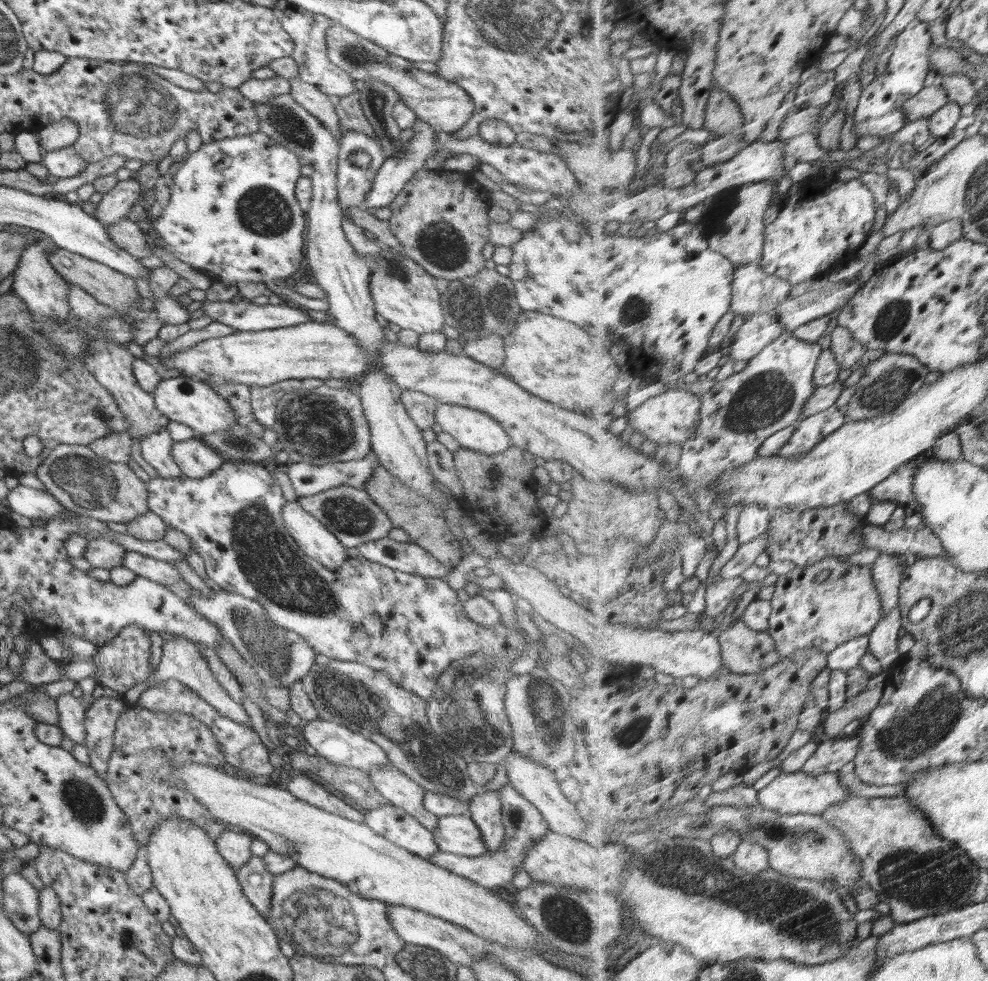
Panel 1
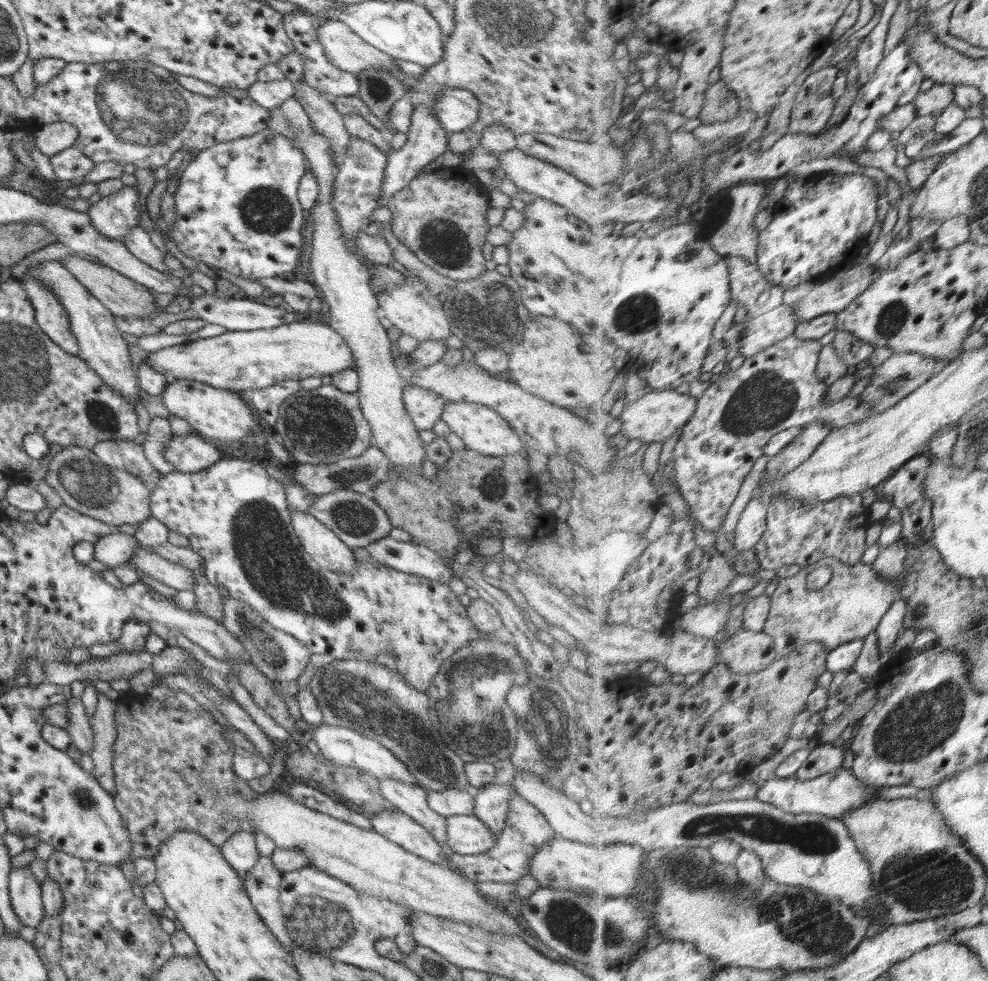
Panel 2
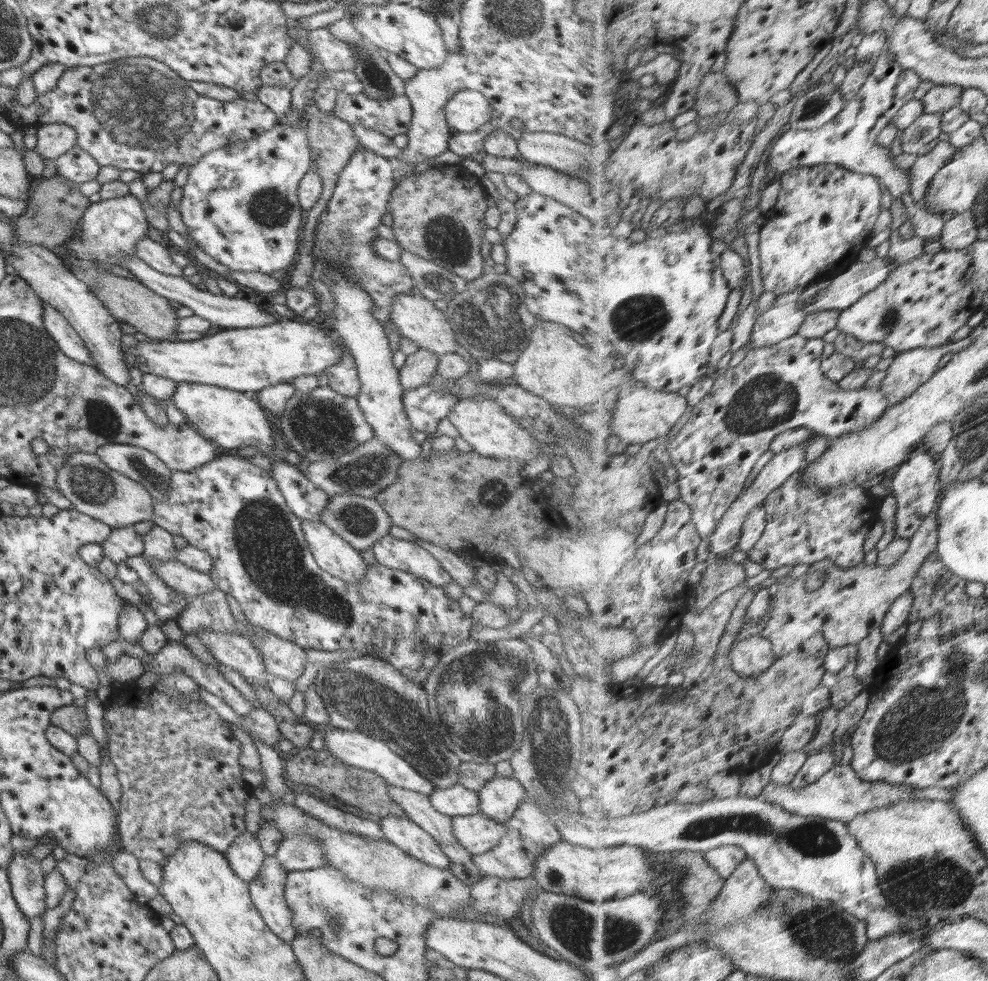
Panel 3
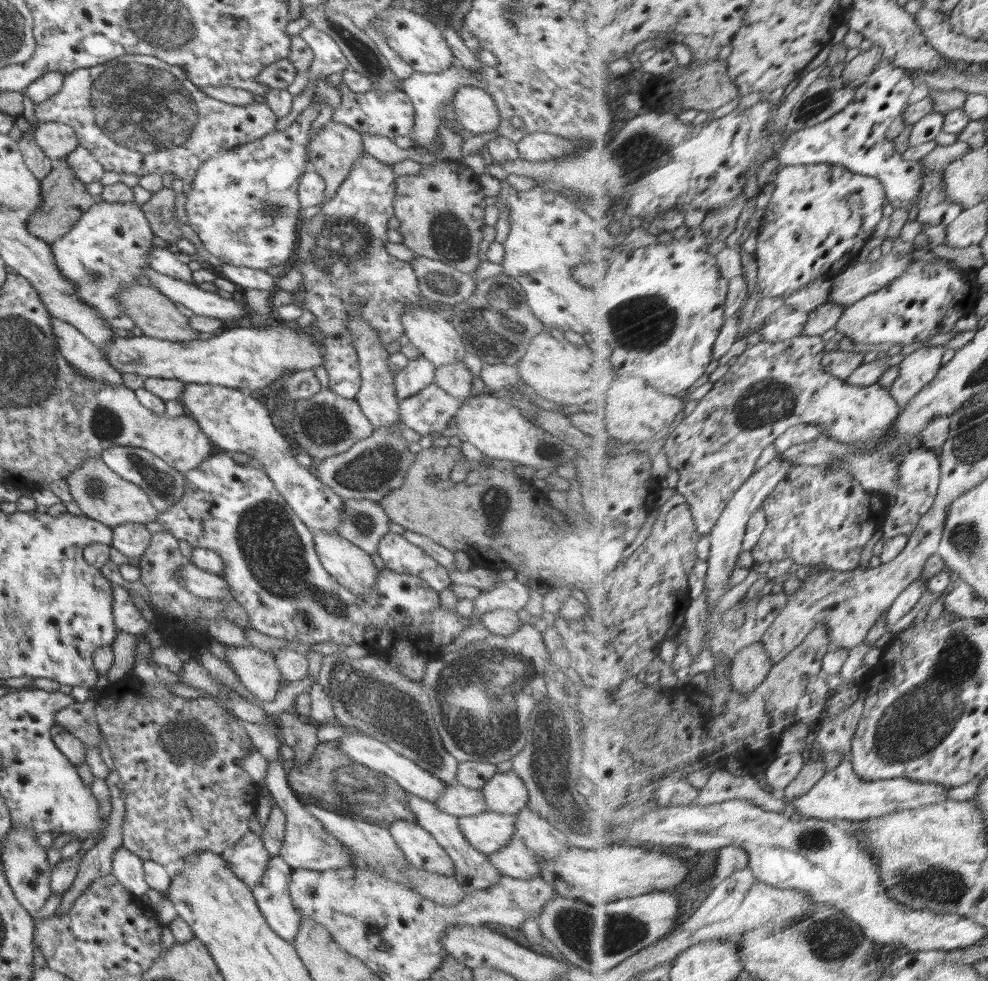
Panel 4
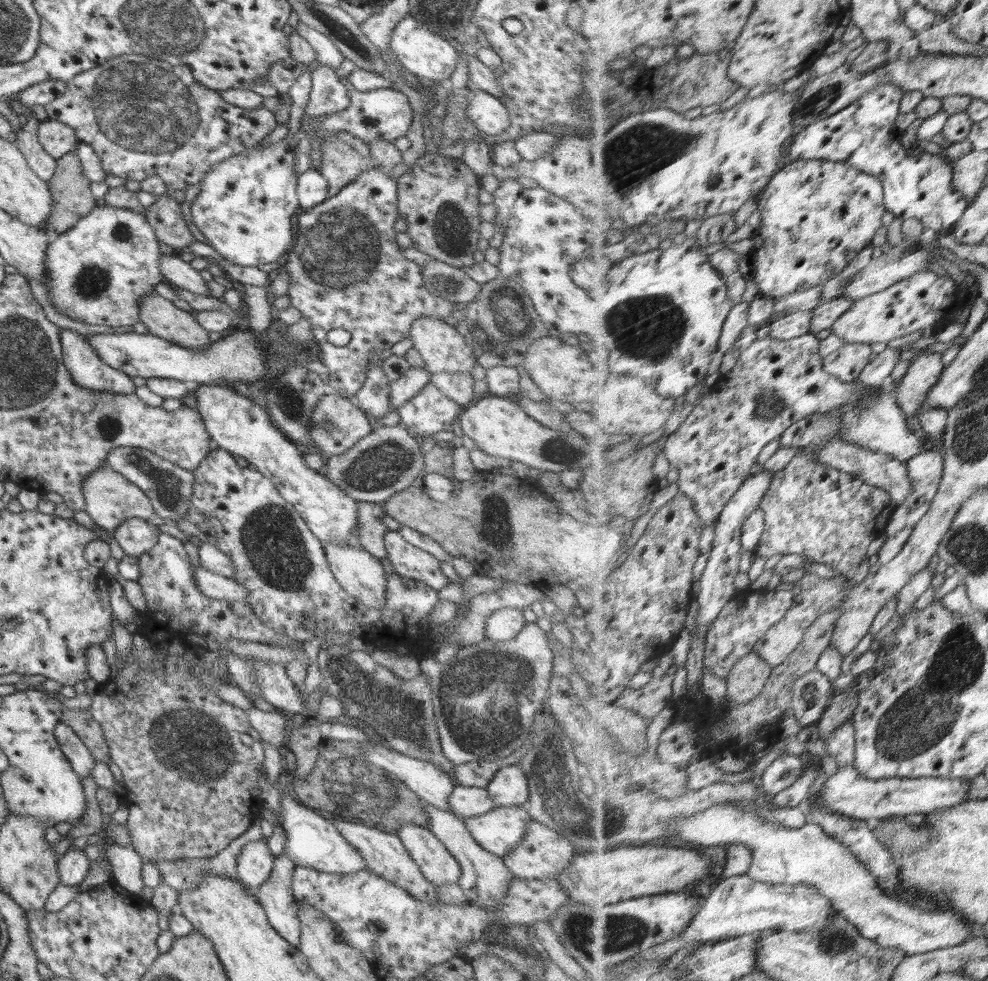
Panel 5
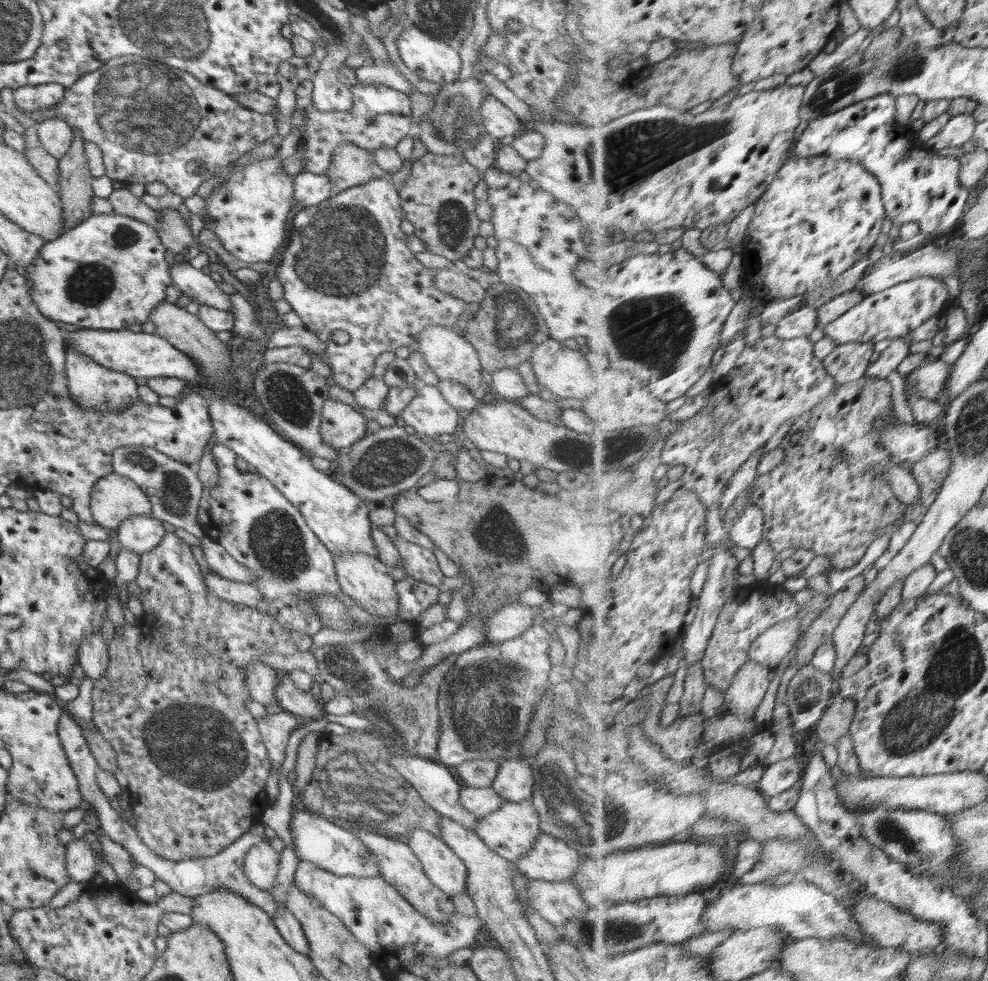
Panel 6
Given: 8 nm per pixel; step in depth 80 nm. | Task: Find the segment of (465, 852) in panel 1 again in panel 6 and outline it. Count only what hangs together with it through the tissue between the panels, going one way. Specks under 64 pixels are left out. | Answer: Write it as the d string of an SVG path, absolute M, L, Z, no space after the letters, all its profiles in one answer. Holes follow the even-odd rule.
M530 800L507 802L496 812L479 818L478 826L474 828L474 832L490 850L514 863L522 858L529 851L529 848L533 847L542 831L539 824L538 813Z

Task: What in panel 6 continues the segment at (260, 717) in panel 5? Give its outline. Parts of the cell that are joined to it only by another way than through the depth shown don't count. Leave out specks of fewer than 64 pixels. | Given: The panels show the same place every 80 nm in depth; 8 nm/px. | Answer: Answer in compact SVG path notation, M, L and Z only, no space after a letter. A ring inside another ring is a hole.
M283 711L280 714L267 714L256 721L258 731L263 738L264 746L267 748L271 768L277 770L280 778L280 769L284 758L286 758L286 746L290 740L290 733L296 729L298 718L291 713Z

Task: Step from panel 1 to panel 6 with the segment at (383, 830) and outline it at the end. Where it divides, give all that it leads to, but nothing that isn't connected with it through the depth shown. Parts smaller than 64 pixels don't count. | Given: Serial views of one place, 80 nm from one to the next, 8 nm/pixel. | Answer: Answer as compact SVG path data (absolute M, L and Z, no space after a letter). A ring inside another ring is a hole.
M415 828L408 846L421 862L426 876L449 897L465 892L467 868L445 842L427 830Z

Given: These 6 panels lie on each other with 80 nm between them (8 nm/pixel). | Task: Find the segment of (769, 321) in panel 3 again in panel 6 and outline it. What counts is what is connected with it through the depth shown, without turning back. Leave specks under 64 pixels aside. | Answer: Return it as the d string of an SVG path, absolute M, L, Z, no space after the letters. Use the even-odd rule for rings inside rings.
M810 306L786 316L777 324L776 335L782 339L810 336L819 326L819 310Z

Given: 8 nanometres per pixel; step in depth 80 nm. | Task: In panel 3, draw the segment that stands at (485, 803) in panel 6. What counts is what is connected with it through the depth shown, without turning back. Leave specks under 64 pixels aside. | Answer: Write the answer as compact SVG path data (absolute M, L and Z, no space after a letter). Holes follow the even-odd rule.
M456 784L456 786L432 791L432 795L429 796L429 802L442 814L447 814L451 817L468 816L481 811L477 794L478 792L476 791Z

